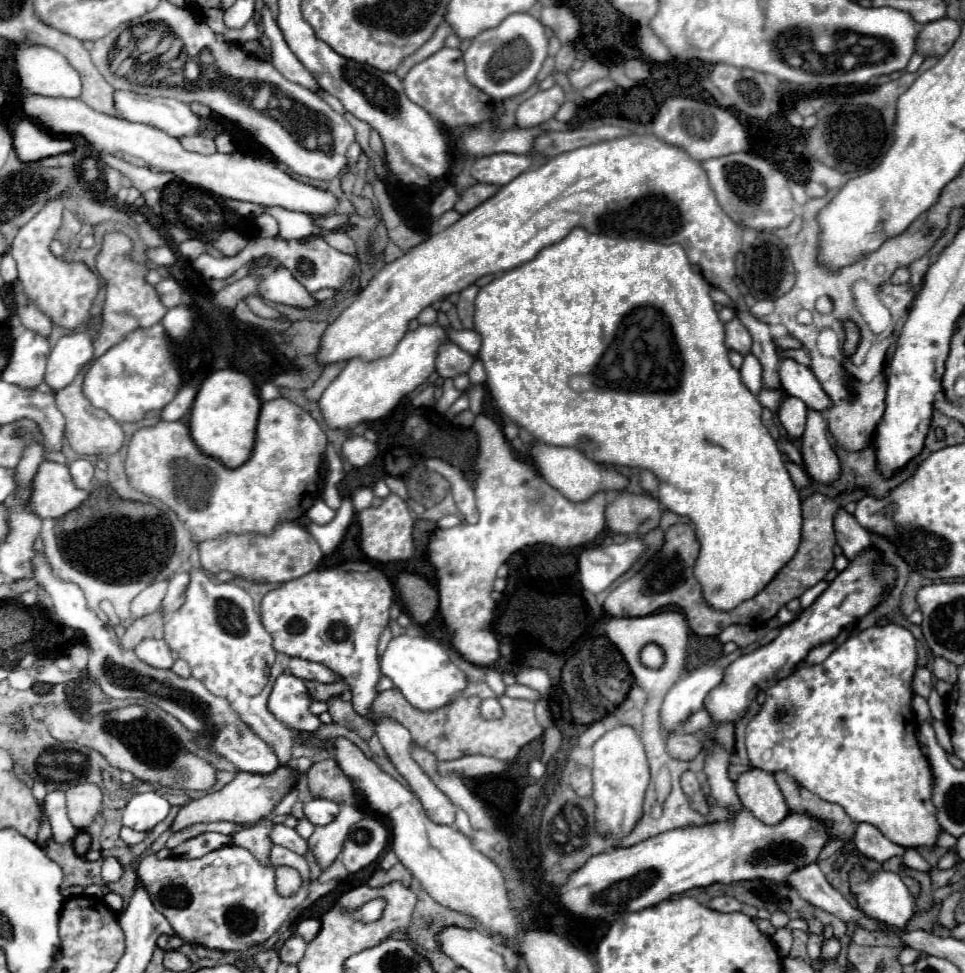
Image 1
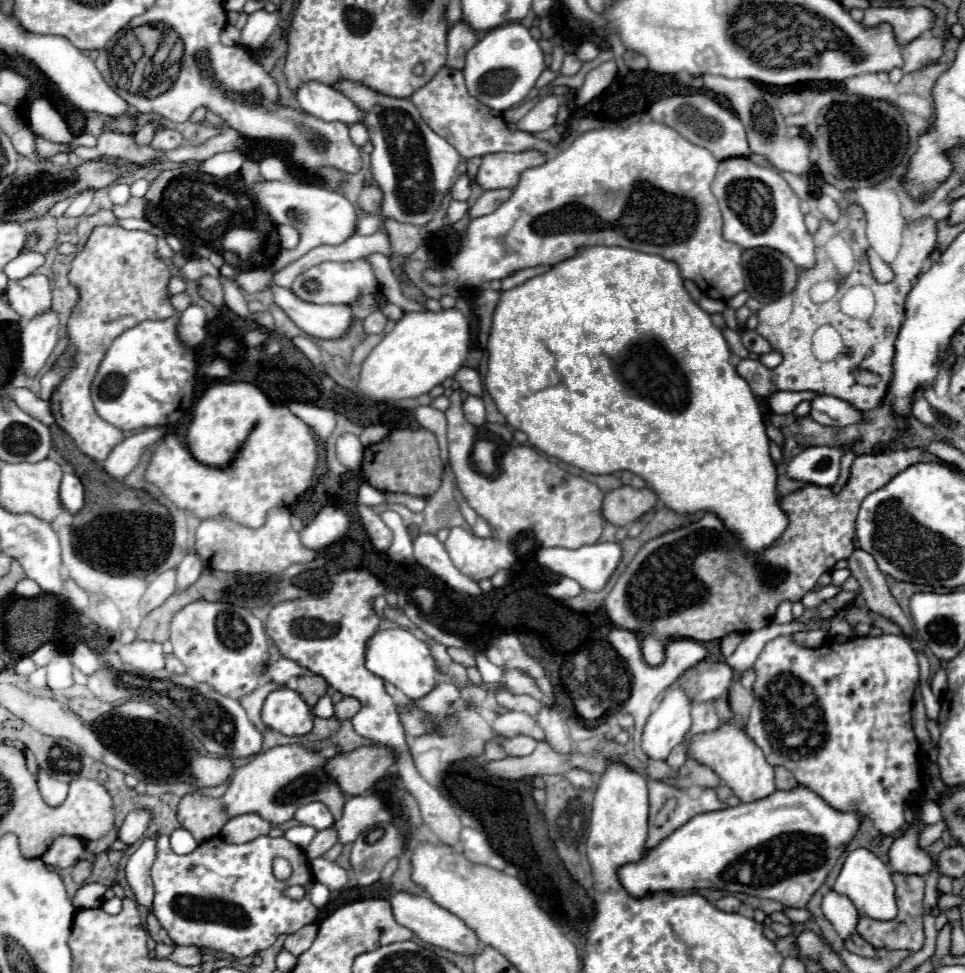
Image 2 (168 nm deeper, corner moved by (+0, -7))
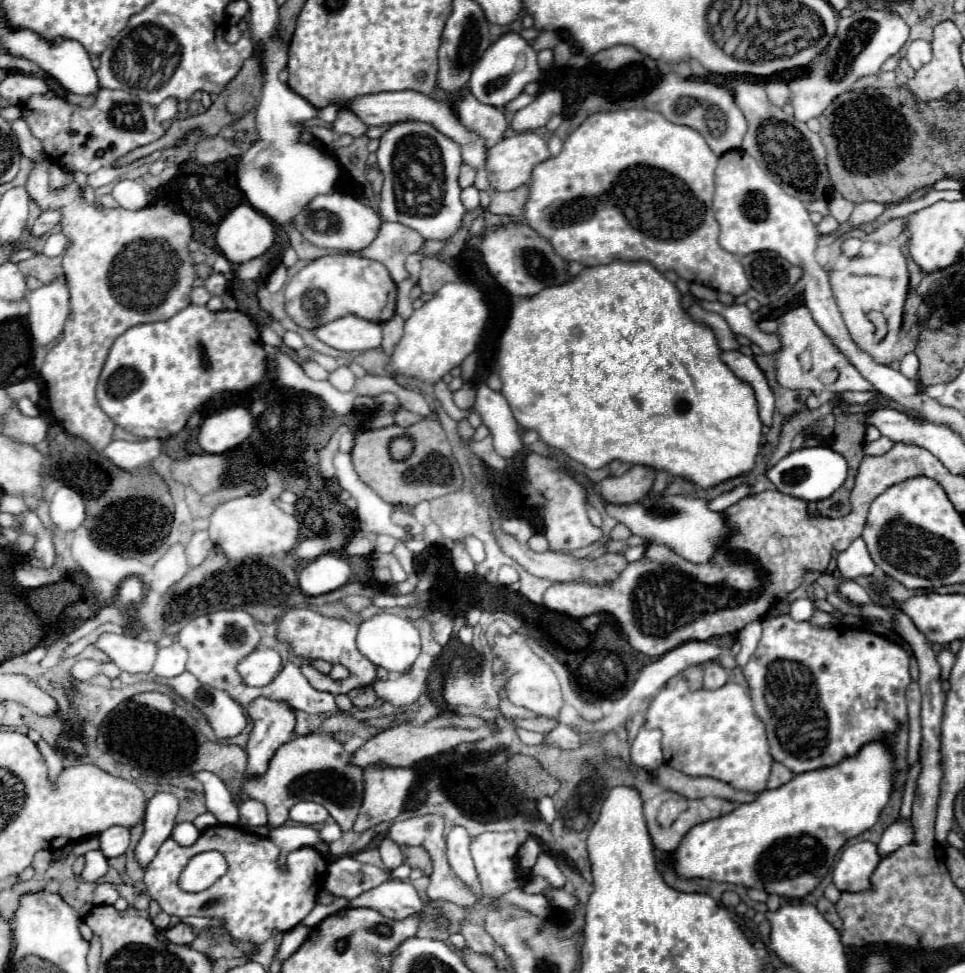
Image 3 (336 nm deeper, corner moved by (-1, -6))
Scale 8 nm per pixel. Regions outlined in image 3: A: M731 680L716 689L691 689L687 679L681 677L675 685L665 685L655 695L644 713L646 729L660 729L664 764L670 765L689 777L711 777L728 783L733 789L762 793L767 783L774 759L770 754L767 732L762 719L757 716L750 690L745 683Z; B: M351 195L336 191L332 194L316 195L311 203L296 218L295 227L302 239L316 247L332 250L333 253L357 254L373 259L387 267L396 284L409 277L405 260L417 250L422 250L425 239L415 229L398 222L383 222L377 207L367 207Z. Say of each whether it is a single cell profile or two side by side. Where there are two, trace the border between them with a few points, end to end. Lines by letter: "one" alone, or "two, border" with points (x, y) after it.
A: one
B: two, border (384, 222), (378, 228), (378, 232), (371, 242), (355, 253)

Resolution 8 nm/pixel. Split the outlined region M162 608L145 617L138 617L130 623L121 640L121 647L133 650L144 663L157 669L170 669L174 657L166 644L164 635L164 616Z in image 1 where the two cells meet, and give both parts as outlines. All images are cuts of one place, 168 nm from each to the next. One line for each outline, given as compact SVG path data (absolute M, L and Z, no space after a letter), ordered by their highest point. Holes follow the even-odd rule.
M159 608L150 615L134 619L122 637L121 647L134 650L134 646L144 639L162 638L162 635L164 635L165 615L166 613L163 612L162 608Z
M144 639L134 646L133 653L144 663L157 669L170 669L174 657L165 639Z

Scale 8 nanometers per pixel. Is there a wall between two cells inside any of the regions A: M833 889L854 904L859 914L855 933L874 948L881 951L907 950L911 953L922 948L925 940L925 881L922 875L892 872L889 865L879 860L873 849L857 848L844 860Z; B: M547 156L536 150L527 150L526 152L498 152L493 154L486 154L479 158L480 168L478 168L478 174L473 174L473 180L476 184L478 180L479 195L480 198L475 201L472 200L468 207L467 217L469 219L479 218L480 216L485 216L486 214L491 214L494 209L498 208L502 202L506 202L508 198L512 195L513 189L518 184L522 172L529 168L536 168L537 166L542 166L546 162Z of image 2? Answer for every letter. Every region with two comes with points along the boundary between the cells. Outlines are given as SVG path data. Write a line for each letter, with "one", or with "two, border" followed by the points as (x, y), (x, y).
A: two, border (892, 872), (897, 914), (885, 921), (859, 916)
B: two, border (512, 189), (495, 188), (480, 191)

